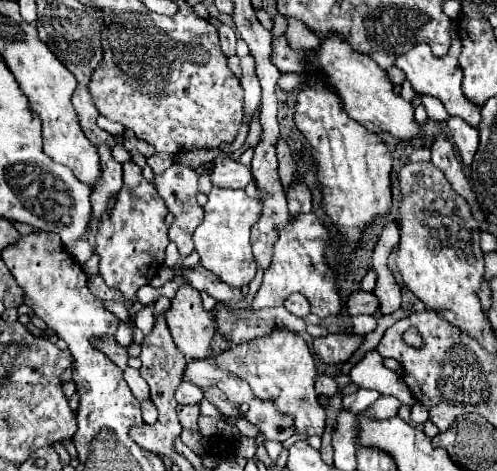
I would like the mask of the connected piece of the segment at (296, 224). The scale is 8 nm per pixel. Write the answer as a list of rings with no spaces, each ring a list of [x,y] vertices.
[[[298,215],[290,219],[290,225],[280,231],[278,243],[274,245],[272,265],[264,271],[264,283],[258,289],[252,307],[280,307],[290,293],[302,293],[310,301],[310,313],[318,315],[320,319],[334,317],[342,311],[342,299],[338,289],[338,275],[326,263],[326,251],[330,247],[330,231],[328,227],[314,215]]]

